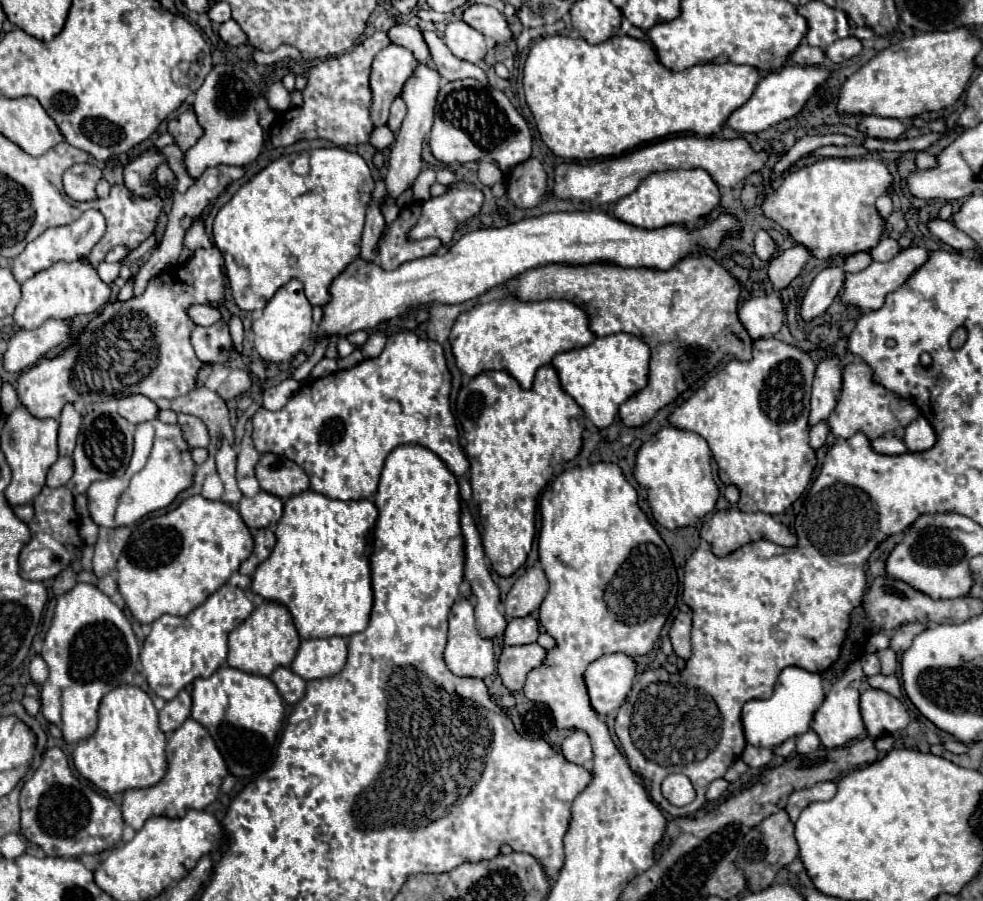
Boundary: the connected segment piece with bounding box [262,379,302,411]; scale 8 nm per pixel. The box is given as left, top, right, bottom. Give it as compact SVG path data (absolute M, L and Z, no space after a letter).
M286 379L286 381L282 381L280 385L266 389L266 391L264 391L264 403L262 403L262 407L270 409L270 411L282 409L282 407L288 403L288 399L290 399L300 387L302 387L300 381L296 381L296 379Z

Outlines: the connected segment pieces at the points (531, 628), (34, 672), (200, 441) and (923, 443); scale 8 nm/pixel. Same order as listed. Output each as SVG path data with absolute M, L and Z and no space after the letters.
M528 615L522 619L510 619L504 629L504 645L526 645L534 643L538 637L538 621Z
M36 655L30 661L30 677L32 677L34 683L40 683L40 685L46 681L46 677L48 677L48 665L42 659L42 655Z
M178 413L178 423L180 423L180 429L182 429L182 433L184 433L184 439L186 439L192 447L206 447L206 445L208 445L210 439L208 439L206 425L204 425L198 417Z
M918 417L916 421L912 421L906 427L906 435L904 435L904 443L908 447L908 451L926 451L936 443L936 435L932 425L928 425L928 421L924 417Z

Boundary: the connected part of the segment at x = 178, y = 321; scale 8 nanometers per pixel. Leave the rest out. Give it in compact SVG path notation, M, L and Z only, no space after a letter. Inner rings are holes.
M216 247L210 249L196 249L192 259L184 265L176 265L170 271L154 275L144 293L132 297L128 301L114 301L106 303L104 309L88 321L84 331L78 339L68 345L60 355L52 359L42 359L28 371L24 371L18 379L18 397L22 405L36 417L52 417L58 419L60 411L66 403L102 403L108 399L122 399L134 393L146 395L152 401L156 399L174 399L180 395L190 393L196 385L196 373L202 367L202 361L196 357L190 333L194 331L194 321L188 315L192 305L210 305L220 307L224 305L224 257Z

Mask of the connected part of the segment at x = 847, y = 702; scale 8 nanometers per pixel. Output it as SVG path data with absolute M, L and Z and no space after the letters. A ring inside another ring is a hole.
M860 661L850 663L846 673L832 685L832 689L824 697L822 705L816 709L816 713L812 717L812 729L818 733L818 737L826 749L846 745L848 741L852 741L864 733L864 723L860 717L860 707L858 707L858 697L860 697L858 687L862 683L862 677L864 677L864 671L862 671Z

